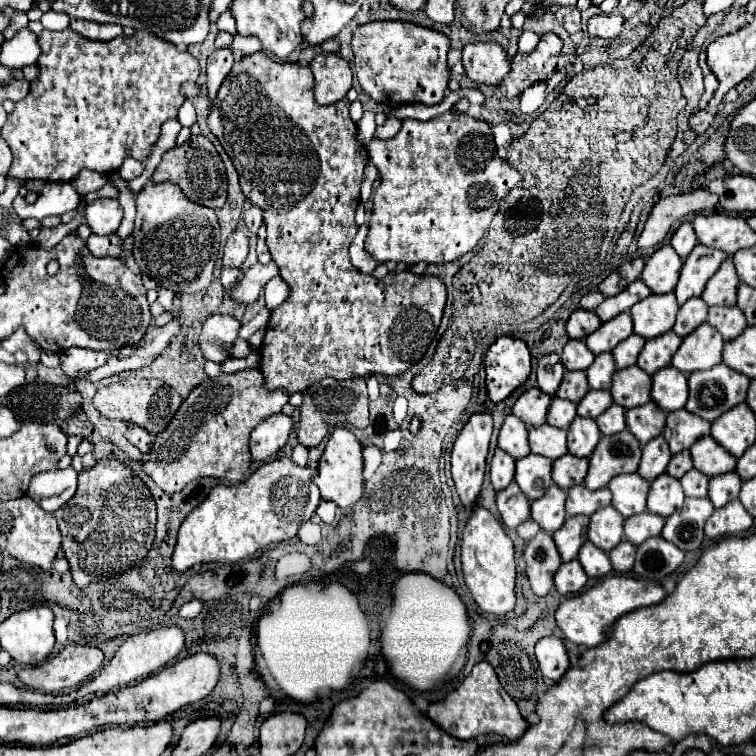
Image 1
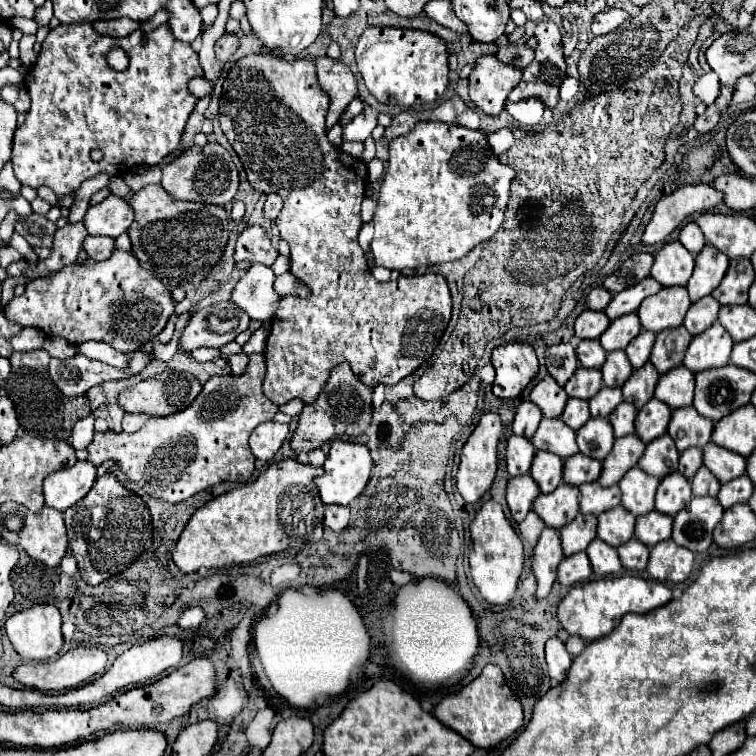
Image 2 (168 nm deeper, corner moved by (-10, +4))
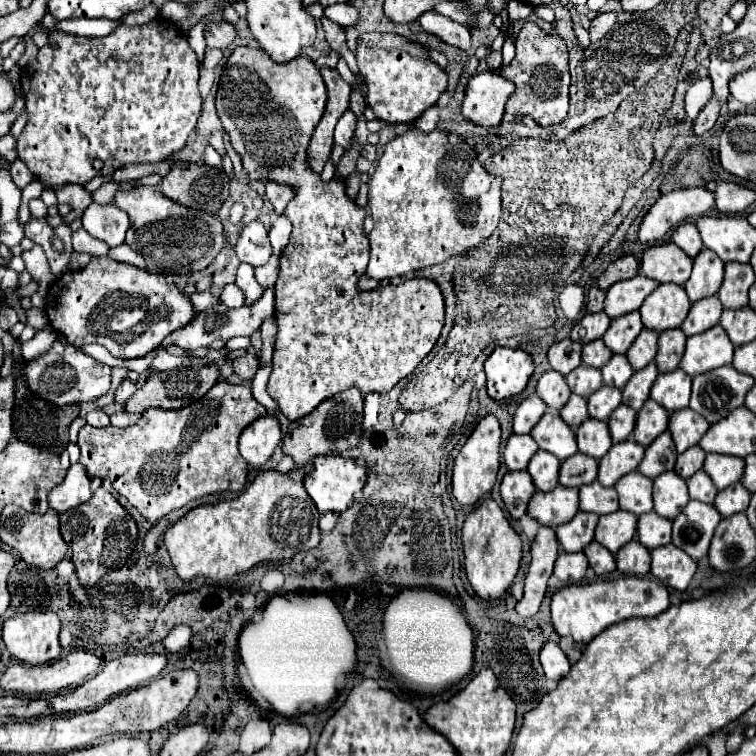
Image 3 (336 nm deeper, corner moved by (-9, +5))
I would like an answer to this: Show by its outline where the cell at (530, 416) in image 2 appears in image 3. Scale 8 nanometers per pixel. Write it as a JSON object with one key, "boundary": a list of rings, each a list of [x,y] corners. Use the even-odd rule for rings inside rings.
{"boundary":[[[535,393],[529,395],[513,415],[513,433],[529,433],[543,417],[547,405]]]}

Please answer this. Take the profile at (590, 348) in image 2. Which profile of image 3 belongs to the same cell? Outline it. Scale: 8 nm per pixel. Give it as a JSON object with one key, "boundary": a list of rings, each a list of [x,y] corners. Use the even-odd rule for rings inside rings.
{"boundary":[[[597,339],[597,341],[593,341],[593,343],[583,345],[583,363],[589,365],[589,367],[601,369],[611,357],[613,357],[613,353],[605,347],[603,339]]]}

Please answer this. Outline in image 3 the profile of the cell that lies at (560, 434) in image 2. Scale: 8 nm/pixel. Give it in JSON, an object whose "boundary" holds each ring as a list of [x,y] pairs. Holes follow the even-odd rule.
{"boundary":[[[547,411],[531,431],[531,437],[537,441],[539,449],[553,453],[555,457],[559,457],[559,461],[577,453],[573,435],[575,433],[571,431],[571,427],[567,427],[567,423],[555,411]]]}

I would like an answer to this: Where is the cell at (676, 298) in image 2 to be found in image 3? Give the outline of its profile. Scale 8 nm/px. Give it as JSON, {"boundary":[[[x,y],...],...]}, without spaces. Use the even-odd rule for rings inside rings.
{"boundary":[[[675,283],[659,285],[649,299],[641,305],[641,319],[643,325],[651,331],[665,331],[665,329],[677,329],[685,321],[689,313],[691,301],[685,295],[685,289]]]}

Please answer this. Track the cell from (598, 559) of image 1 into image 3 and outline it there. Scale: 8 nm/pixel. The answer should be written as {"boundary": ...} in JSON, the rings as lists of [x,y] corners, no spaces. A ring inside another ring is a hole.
{"boundary":[[[597,541],[589,543],[589,547],[585,547],[585,555],[589,559],[589,565],[593,567],[593,571],[597,575],[607,575],[607,573],[613,573],[617,567],[615,567],[615,557],[613,553],[609,553],[603,545],[599,545]]]}

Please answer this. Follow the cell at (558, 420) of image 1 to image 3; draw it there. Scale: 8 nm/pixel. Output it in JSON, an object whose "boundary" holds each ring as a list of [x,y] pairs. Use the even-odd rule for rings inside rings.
{"boundary":[[[571,395],[569,401],[565,403],[565,407],[561,409],[561,419],[577,429],[581,425],[581,421],[585,421],[589,415],[587,415],[587,399],[579,397],[579,395]]]}

